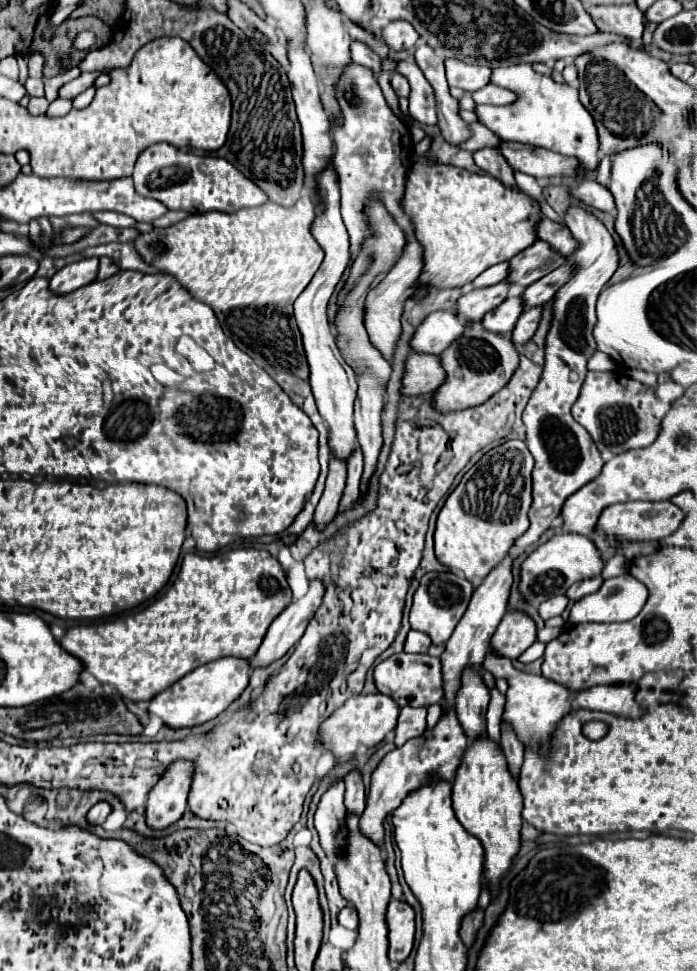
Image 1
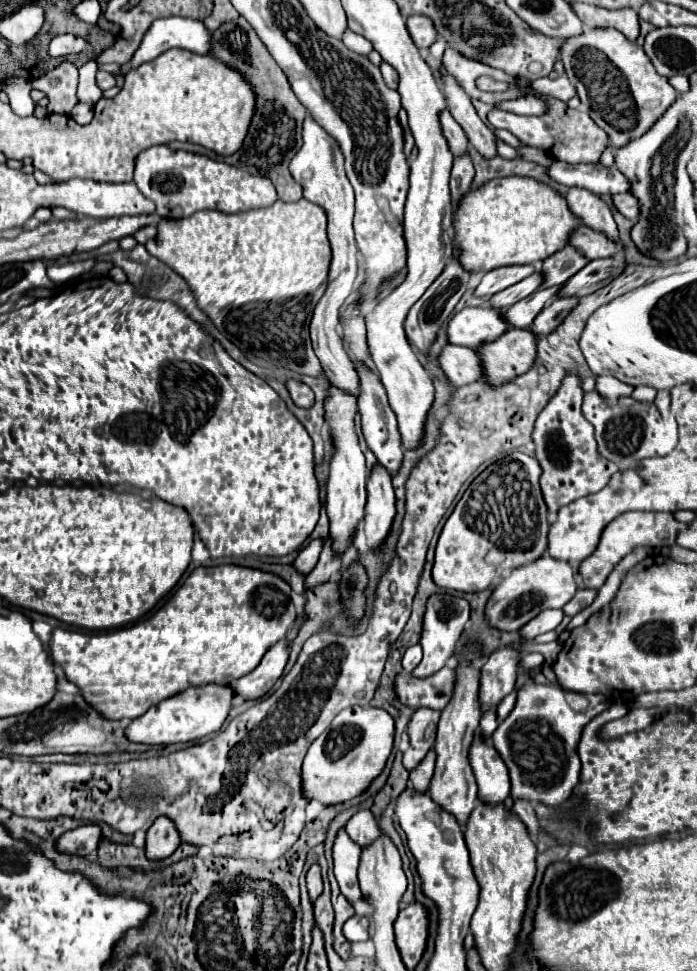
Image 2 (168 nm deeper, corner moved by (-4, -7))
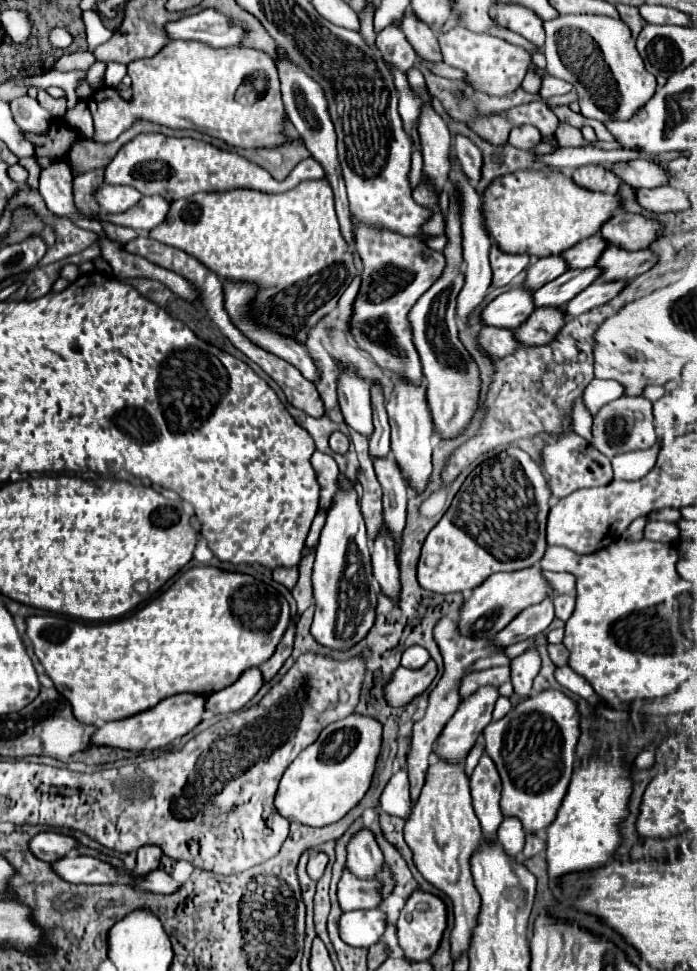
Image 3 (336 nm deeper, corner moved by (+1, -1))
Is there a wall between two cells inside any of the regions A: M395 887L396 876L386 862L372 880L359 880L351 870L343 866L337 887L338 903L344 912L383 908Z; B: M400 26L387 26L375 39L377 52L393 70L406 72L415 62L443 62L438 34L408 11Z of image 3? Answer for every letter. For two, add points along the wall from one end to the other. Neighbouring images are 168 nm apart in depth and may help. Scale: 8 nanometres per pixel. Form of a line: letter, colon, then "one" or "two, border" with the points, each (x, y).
A: two, border (371, 881), (375, 881), (378, 884), (381, 896), (380, 906)
B: two, border (400, 26), (404, 37), (418, 58)

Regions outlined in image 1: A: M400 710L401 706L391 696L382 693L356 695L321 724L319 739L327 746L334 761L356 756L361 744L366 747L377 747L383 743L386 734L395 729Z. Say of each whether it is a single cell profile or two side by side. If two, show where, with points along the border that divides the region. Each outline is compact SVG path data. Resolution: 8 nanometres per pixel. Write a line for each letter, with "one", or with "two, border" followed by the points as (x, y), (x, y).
A: one

